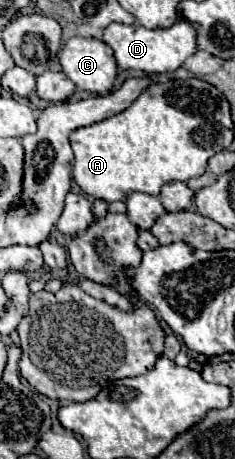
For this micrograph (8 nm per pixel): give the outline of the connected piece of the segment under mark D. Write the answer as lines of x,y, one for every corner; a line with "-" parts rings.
178,20
174,26
166,30
148,30
140,24
124,26
124,24
112,24
104,30
102,36
104,42
108,42
114,50
116,62
124,70
140,70
146,74
158,74
158,72
174,72
184,64
184,60
198,52
196,42
196,30
188,20

